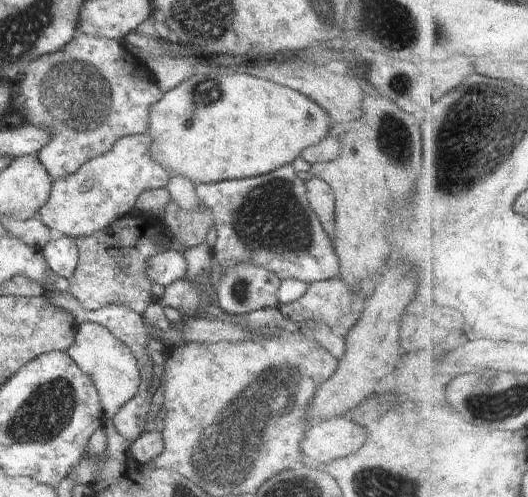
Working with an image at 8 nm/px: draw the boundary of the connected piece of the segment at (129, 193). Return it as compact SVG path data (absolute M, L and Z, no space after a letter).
M139 134L118 139L113 147L102 156L86 161L73 175L54 180L47 203L38 211L39 219L60 235L76 238L102 230L114 219L128 214L135 208L139 195L145 190L166 189L170 177L150 154L153 138L149 134Z

